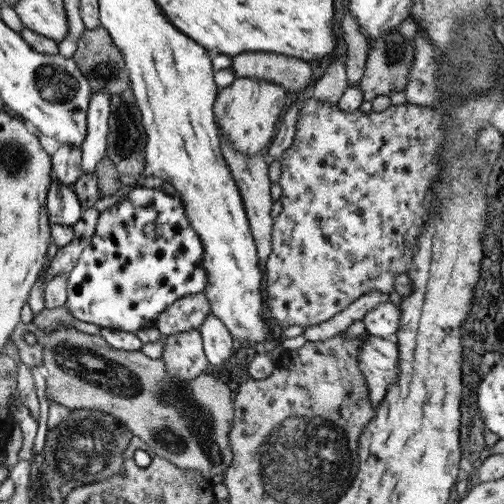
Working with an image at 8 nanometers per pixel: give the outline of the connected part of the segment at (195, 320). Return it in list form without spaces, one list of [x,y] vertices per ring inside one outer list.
[[[198,292],[186,294],[161,312],[153,324],[161,336],[197,329],[210,312],[207,297]]]

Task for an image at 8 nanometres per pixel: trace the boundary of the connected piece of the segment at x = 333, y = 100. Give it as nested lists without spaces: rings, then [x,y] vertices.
[[[339,56],[325,68],[323,75],[313,85],[313,100],[319,100],[323,104],[336,106],[339,98],[343,96],[348,82],[345,73],[345,56]]]

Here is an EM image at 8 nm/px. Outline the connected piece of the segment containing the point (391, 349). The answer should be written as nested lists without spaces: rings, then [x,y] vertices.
[[[365,333],[364,343],[360,346],[357,358],[358,367],[366,384],[370,403],[376,406],[380,403],[380,400],[383,400],[388,385],[396,379],[396,368],[398,365],[398,348],[396,342],[393,339],[383,339]]]

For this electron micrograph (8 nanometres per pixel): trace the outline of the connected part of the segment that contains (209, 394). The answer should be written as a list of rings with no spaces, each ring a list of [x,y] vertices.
[[[72,327],[60,328],[59,330],[51,330],[46,335],[46,341],[43,345],[43,362],[41,370],[44,373],[44,379],[46,382],[45,396],[46,400],[52,400],[65,406],[65,408],[71,409],[97,409],[107,414],[112,414],[116,419],[119,419],[128,428],[128,431],[132,436],[140,438],[159,458],[165,458],[171,464],[174,464],[177,468],[198,470],[203,478],[211,480],[212,484],[222,482],[222,476],[227,467],[230,466],[233,454],[230,451],[231,447],[228,443],[228,432],[230,431],[233,416],[232,409],[232,397],[234,388],[230,383],[222,378],[222,376],[215,377],[213,375],[207,375],[205,373],[196,376],[193,380],[180,380],[171,376],[164,367],[163,361],[158,359],[151,359],[141,351],[122,351],[113,348],[110,344],[107,344],[101,335],[86,334],[81,331],[77,331]]]

